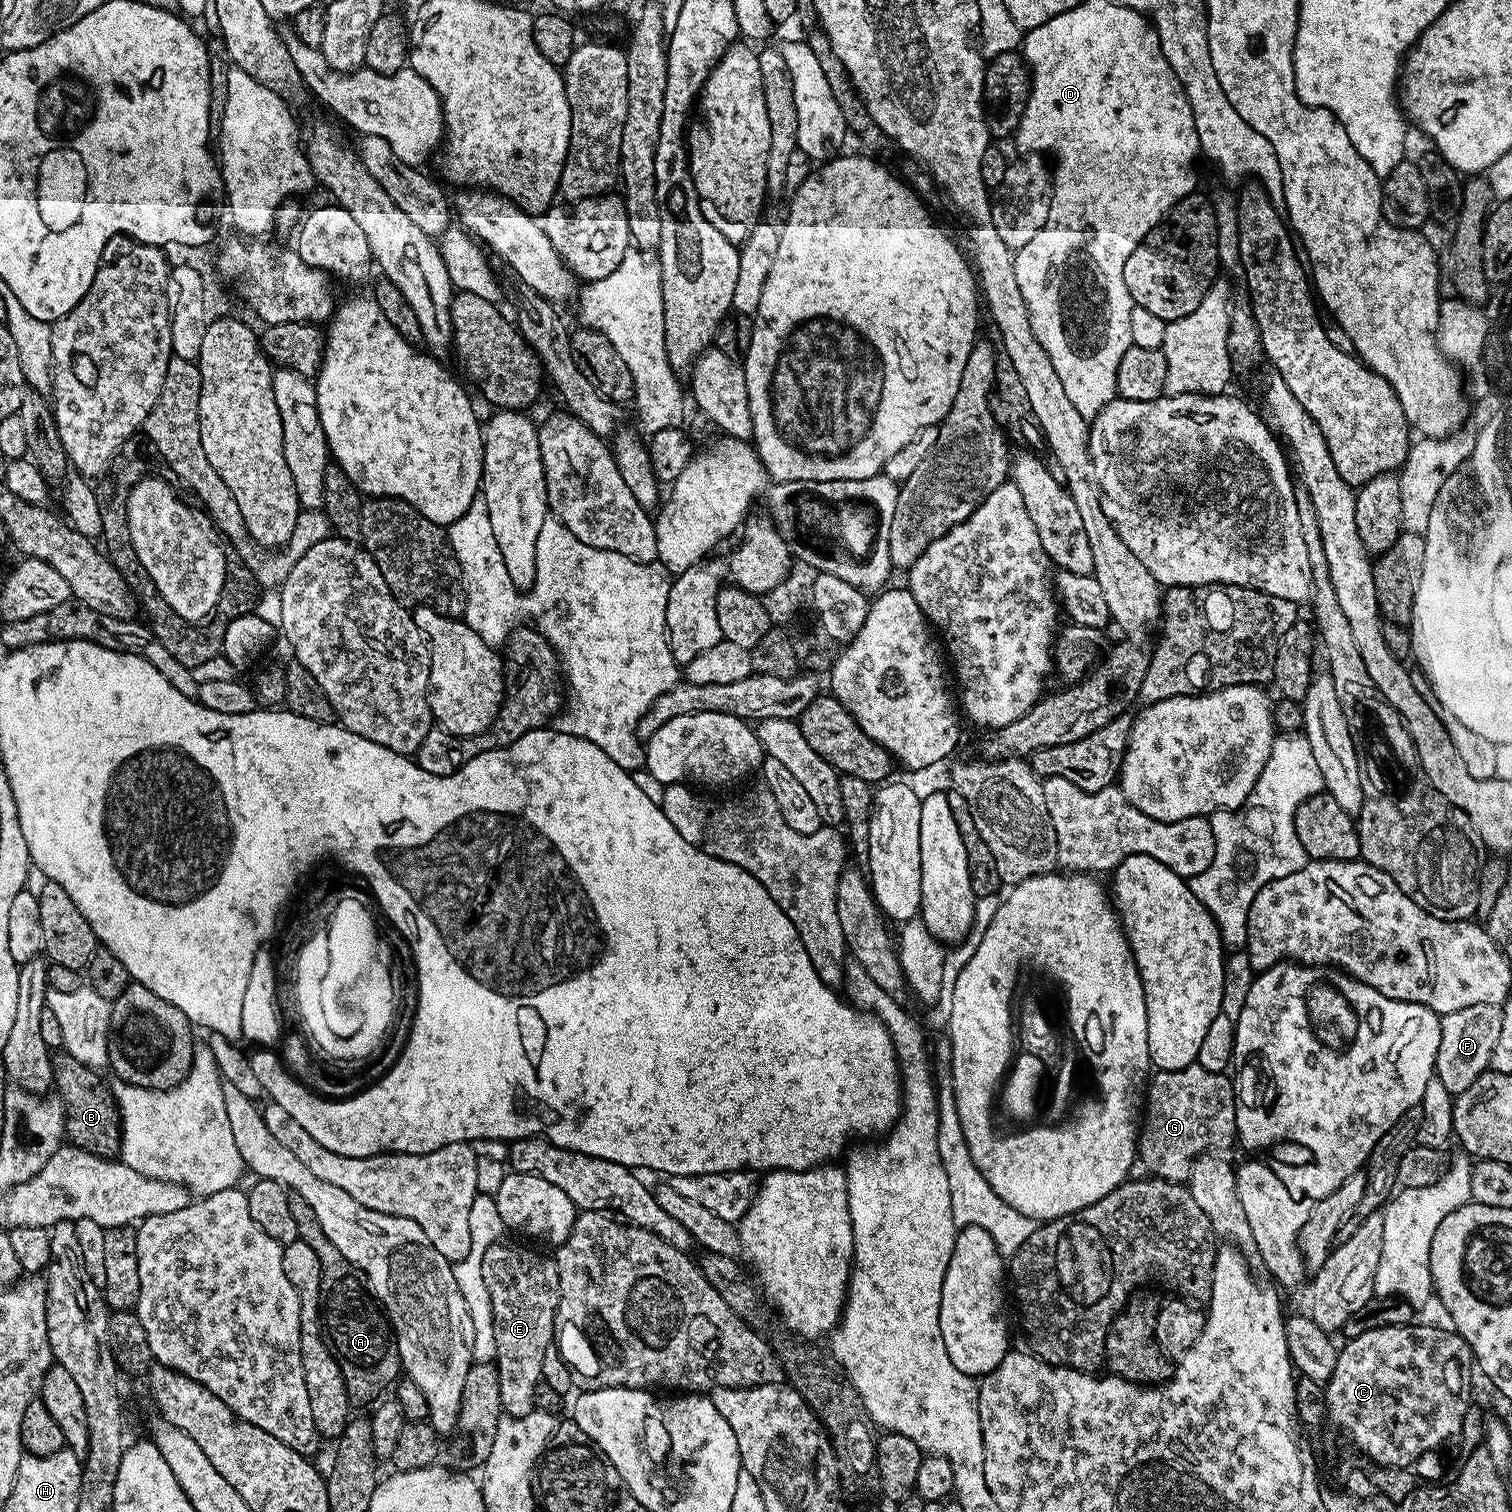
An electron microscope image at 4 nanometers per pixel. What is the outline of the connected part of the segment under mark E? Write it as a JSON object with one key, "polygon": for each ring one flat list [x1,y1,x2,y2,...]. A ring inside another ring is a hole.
{"polygon":[[492,1242,485,1247,482,1258,482,1278,486,1282,486,1290,490,1294,490,1306,494,1314,494,1342,496,1343,496,1359,498,1370,498,1386,502,1390,501,1413,514,1418,526,1418,526,1414,534,1411,534,1386,541,1384,542,1358,546,1350,553,1347,558,1336,556,1311,560,1305,560,1283,555,1259,543,1256,532,1248,523,1248,520,1244,504,1244]]}

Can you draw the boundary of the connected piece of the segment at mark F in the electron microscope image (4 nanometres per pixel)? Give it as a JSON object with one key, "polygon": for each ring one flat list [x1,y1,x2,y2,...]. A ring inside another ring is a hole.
{"polygon":[[1479,1004,1466,1006,1466,1010,1454,1010,1454,1014,1440,1017,1441,1038,1436,1055,1435,1079,1446,1086,1450,1093,1466,1090,1474,1078,1489,1071,1490,1054,1494,1050,1494,1042,1498,1042,1498,1033,1502,1030,1501,1005]]}

